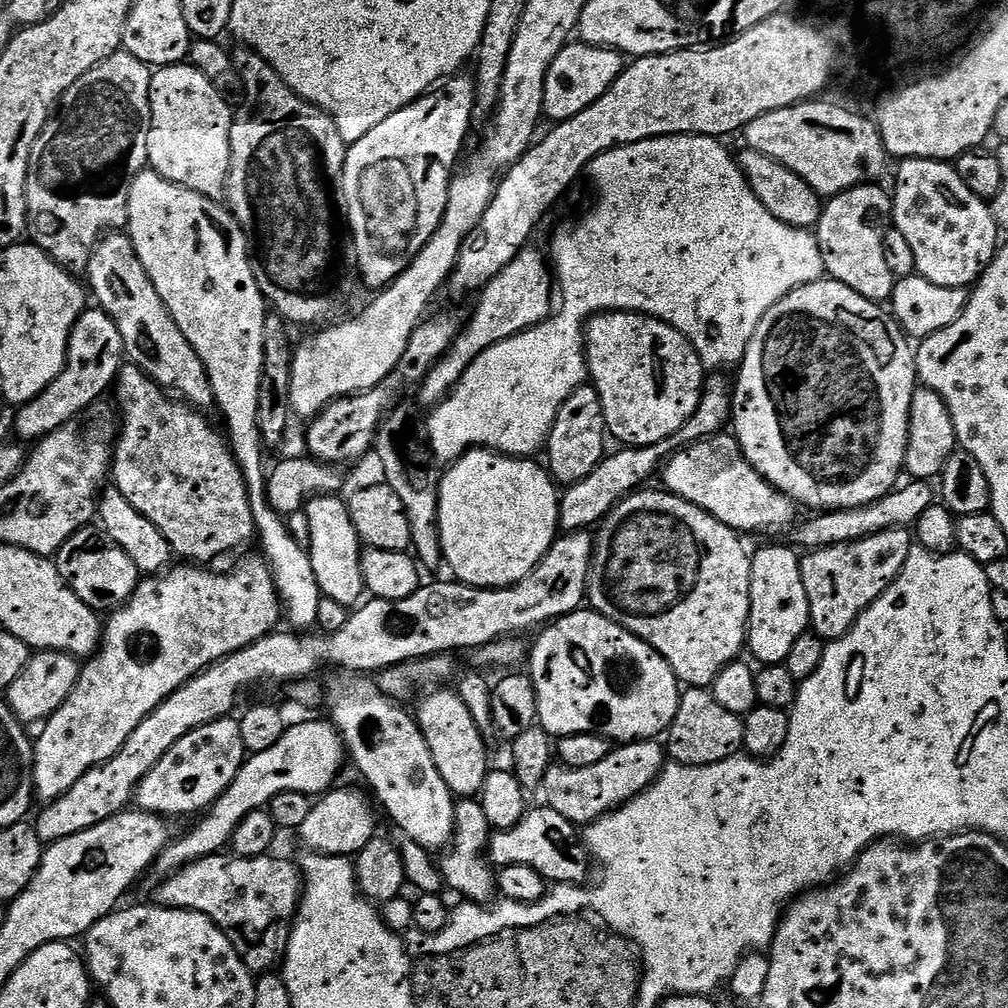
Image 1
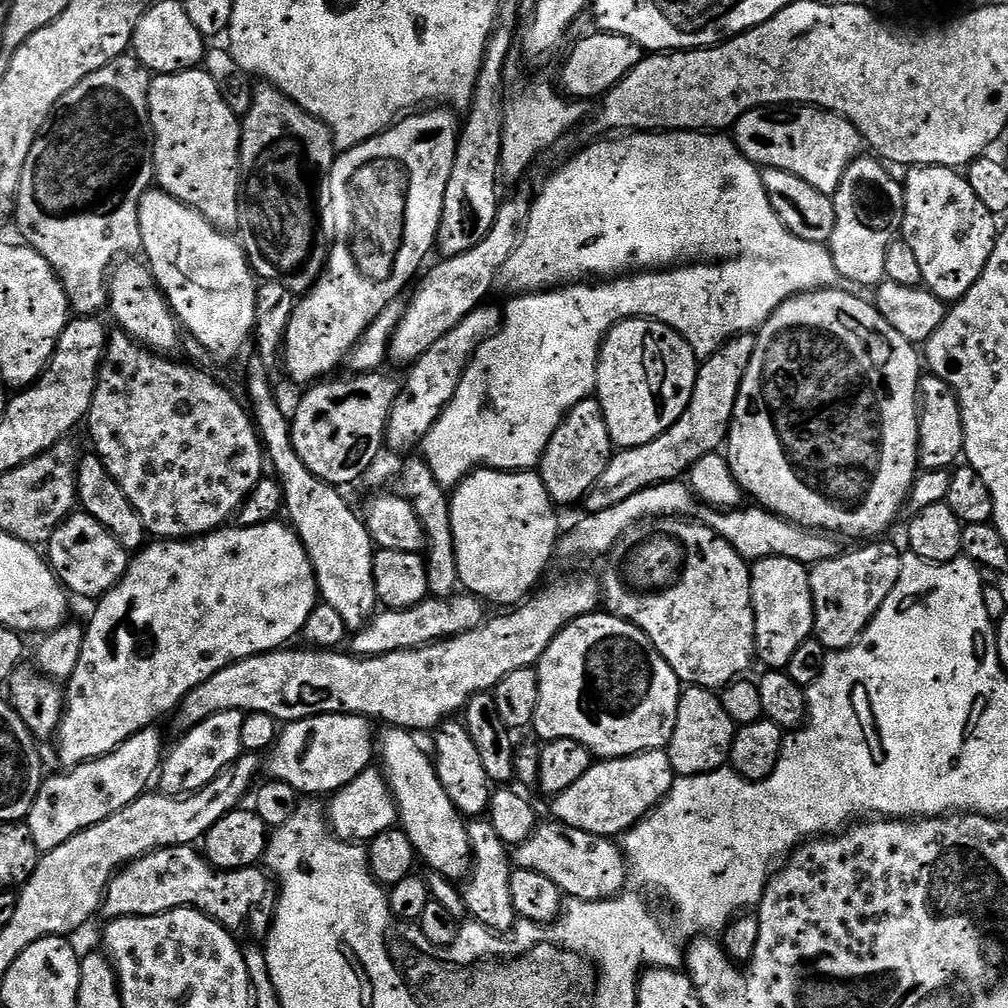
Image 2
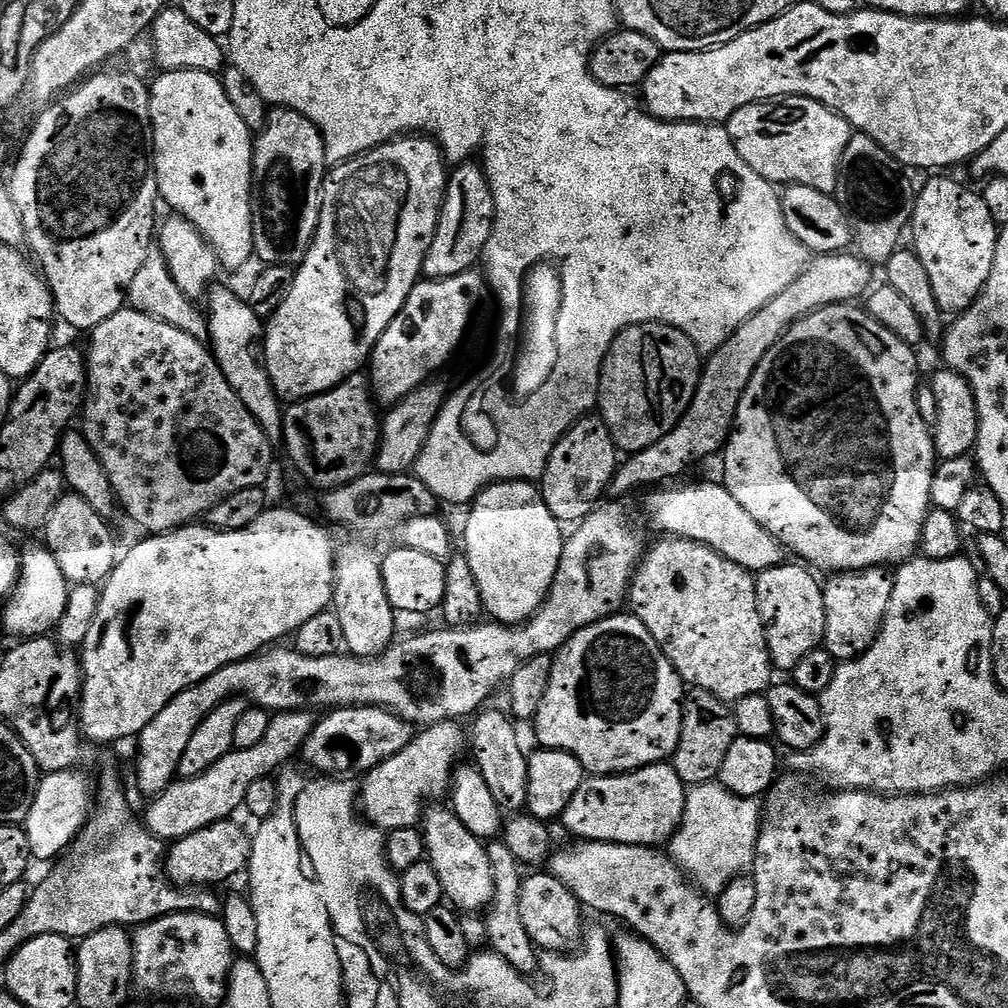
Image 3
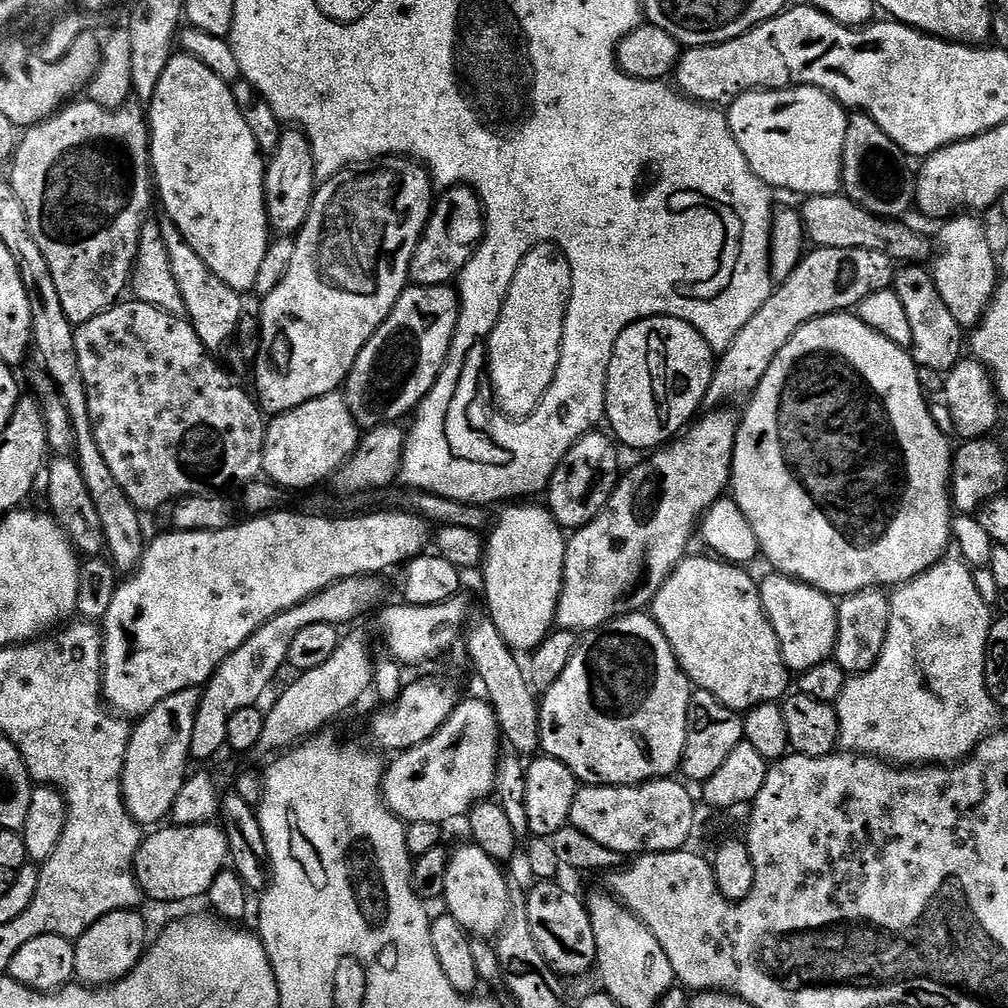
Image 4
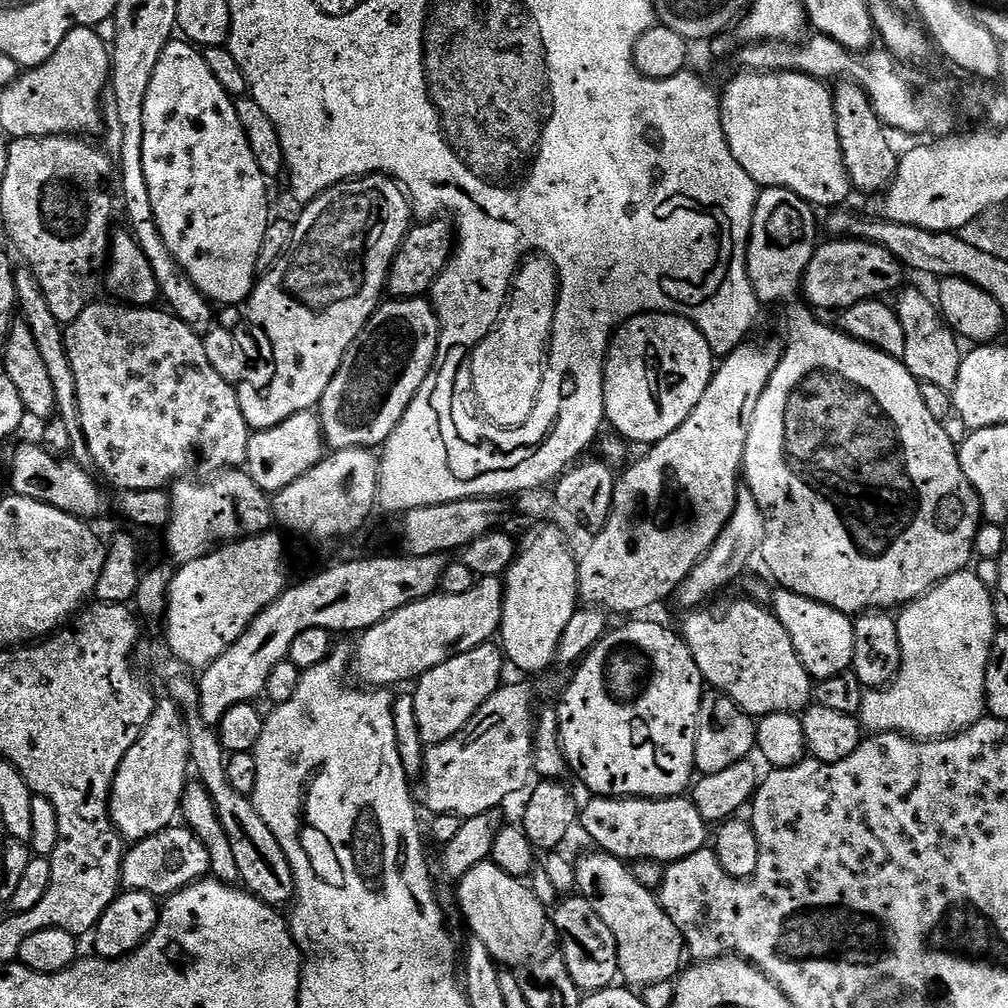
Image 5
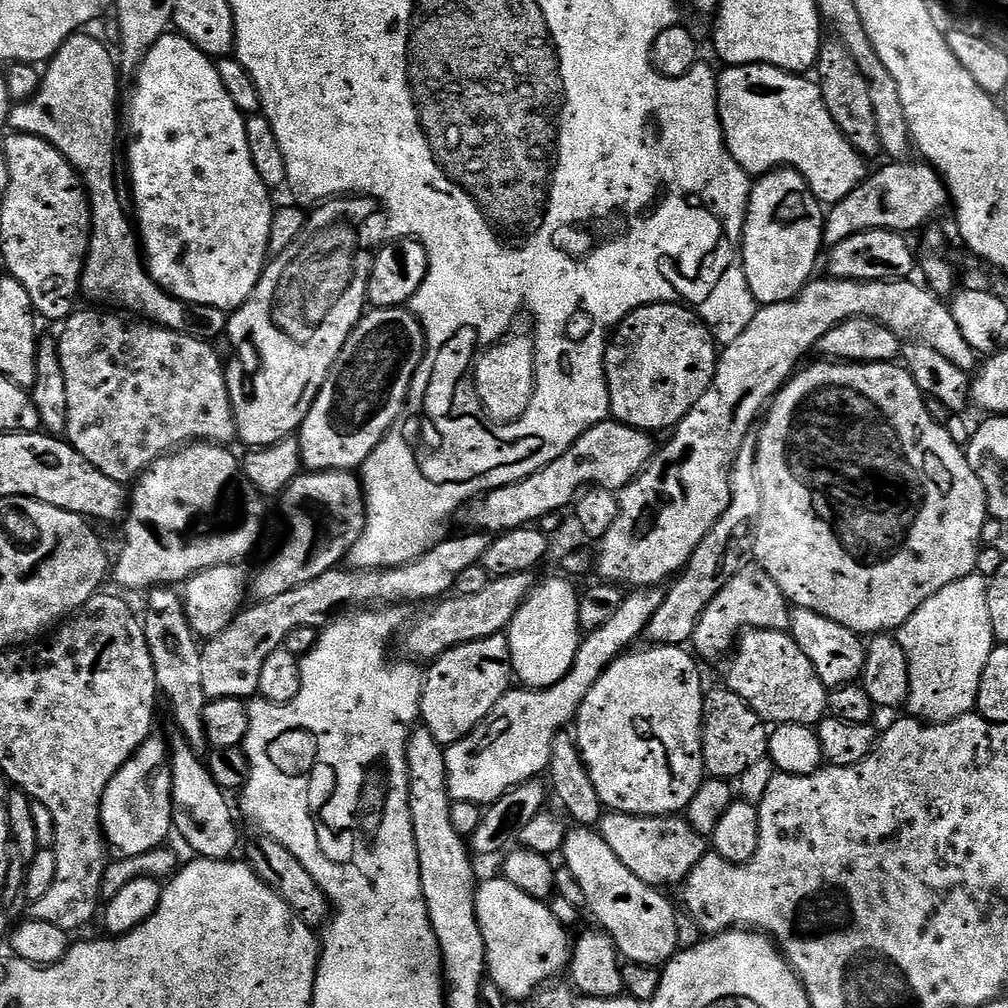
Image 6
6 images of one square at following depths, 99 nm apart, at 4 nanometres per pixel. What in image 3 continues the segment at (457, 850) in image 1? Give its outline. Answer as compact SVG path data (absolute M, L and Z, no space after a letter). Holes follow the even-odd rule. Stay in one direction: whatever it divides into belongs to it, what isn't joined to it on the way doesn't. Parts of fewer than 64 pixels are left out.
M503 839L491 841L487 845L487 850L490 866L494 870L494 898L484 916L491 951L506 958L519 972L535 973L540 967L540 956L530 934L526 934L526 926L522 923L522 910L518 907L518 894L522 894L524 881L521 862L511 853L510 847L504 844Z

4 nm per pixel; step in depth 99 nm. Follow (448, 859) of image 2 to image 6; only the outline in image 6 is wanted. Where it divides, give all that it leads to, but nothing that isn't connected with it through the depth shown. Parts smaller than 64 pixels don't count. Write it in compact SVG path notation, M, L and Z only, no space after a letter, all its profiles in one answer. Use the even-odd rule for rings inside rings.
M503 878L488 880L476 889L476 913L478 914L478 926L482 930L482 942L486 950L487 975L491 983L498 986L498 990L509 1001L527 1001L532 993L545 984L555 981L560 971L569 967L572 959L572 944L569 929L560 924L558 918L554 918L549 905L542 900L535 900L530 894L518 890L514 882Z

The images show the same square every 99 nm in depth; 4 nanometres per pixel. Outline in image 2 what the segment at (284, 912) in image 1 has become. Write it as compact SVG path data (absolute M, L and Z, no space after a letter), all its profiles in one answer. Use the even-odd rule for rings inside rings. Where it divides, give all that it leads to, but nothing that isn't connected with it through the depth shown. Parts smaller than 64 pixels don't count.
M183 844L159 848L124 865L108 883L102 912L108 920L117 920L123 916L157 916L179 908L192 908L221 924L227 932L240 934L243 928L249 928L260 936L256 938L264 938L268 935L277 899L277 889L263 867L216 868L195 847Z

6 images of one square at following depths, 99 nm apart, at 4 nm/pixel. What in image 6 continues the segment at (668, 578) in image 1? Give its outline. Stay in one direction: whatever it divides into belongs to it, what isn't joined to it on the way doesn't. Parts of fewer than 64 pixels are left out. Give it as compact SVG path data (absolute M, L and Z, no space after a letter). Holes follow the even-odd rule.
M754 628L743 633L727 664L726 686L765 722L815 726L828 712L830 690L822 678L818 678L814 666L810 666L810 658L798 650L798 642L794 642L788 632Z

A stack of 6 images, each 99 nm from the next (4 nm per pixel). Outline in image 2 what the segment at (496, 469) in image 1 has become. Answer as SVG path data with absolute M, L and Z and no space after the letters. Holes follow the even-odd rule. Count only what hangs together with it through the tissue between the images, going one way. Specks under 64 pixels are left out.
M480 468L456 485L450 499L461 585L471 595L489 605L492 603L516 606L527 601L537 591L536 583L543 578L552 556L554 560L557 555L558 537L562 532L559 522L556 521L557 505L547 492L543 478L532 470L501 472L494 468Z

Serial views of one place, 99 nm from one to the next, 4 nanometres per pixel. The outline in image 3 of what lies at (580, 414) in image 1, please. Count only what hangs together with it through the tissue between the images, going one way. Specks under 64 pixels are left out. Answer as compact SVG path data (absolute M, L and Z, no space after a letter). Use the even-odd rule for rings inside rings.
M589 414L577 420L556 443L540 479L543 501L550 514L561 524L577 524L584 520L611 483L620 460L616 455L618 449L602 416Z

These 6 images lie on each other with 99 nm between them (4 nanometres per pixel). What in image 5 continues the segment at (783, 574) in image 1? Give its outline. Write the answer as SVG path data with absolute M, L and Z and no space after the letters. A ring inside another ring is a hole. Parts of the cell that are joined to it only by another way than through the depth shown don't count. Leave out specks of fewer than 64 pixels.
M783 590L773 595L770 608L778 622L786 626L786 634L790 634L790 642L794 642L794 650L798 650L798 658L802 658L802 666L806 666L813 681L834 678L834 674L851 669L854 662L854 620L849 613L834 610L802 594Z

